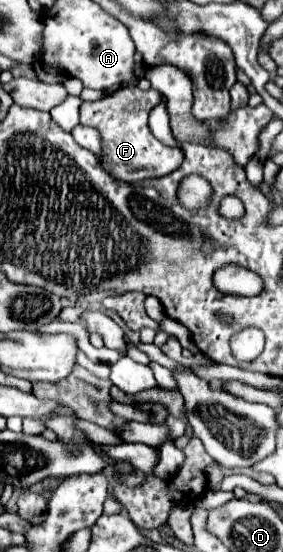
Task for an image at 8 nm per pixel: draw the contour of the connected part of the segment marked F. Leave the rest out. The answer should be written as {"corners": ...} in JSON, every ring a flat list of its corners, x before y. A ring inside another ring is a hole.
{"corners":[[123,86,113,94,105,94,97,102,83,102,81,124,91,126,101,136,101,166,113,178,121,182,141,182,149,178,161,178,181,166,181,148,163,146,147,126,149,112,159,104,161,94,153,88,141,90,137,86]]}

